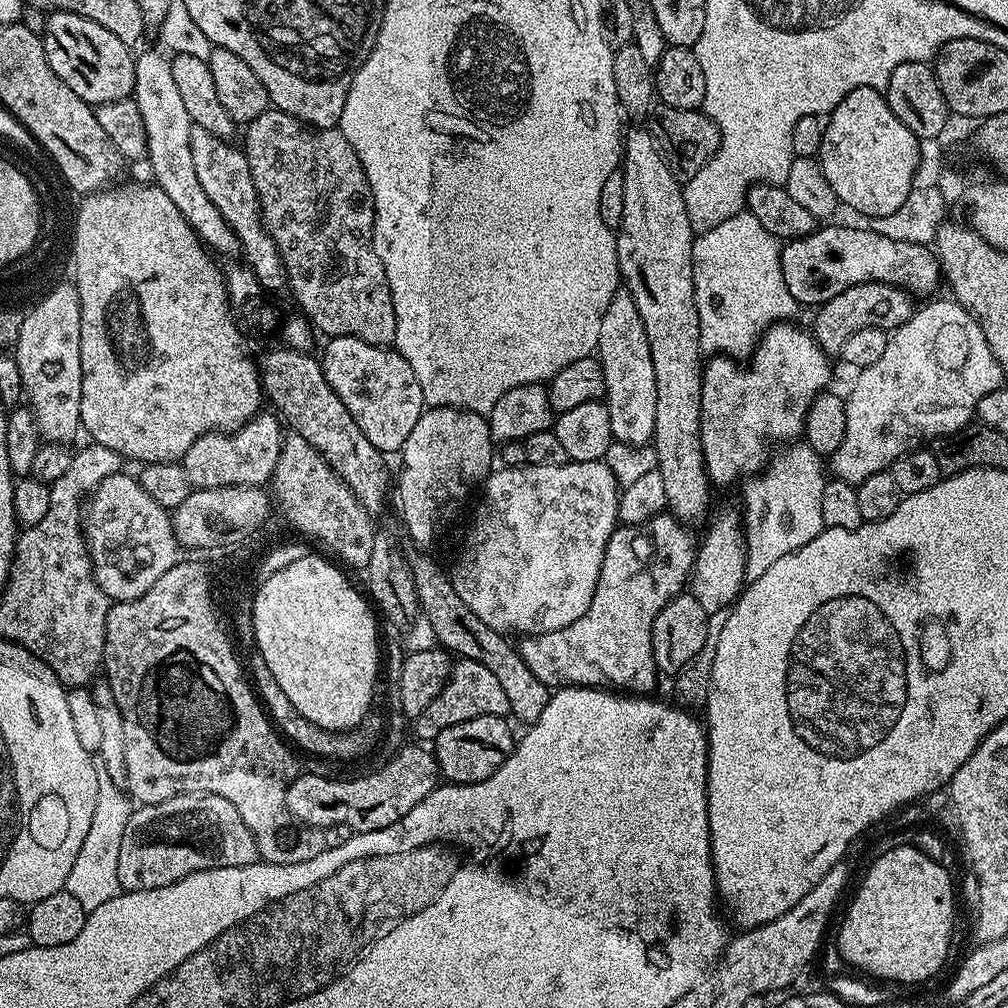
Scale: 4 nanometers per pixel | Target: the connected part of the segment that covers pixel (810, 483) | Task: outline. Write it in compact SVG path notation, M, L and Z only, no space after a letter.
M801 446L775 456L771 457L763 471L753 475L743 485L742 519L744 539L748 541L744 575L749 581L766 574L766 570L770 570L778 558L786 558L786 554L806 546L806 542L825 529L822 522L822 490L826 480L820 477L820 468L812 461L812 449Z

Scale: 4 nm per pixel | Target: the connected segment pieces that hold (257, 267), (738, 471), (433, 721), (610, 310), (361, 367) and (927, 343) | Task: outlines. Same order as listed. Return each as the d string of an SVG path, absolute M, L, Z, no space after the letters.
M193 126L190 130L190 158L194 158L194 171L198 173L198 182L202 182L202 190L206 190L210 202L214 202L218 208L218 214L222 214L222 218L226 218L234 230L247 267L252 269L265 290L283 289L286 281L282 258L274 246L274 238L270 238L264 221L260 219L260 203L243 151L237 145L235 148L225 137L215 136L210 134L210 130Z
M792 322L773 324L760 337L745 368L739 368L735 359L723 354L713 355L709 359L712 361L703 365L700 441L704 467L713 485L732 484L735 480L743 481L749 474L759 473L770 456L768 436L776 440L783 436L799 437L812 400L829 387L828 379L832 376L829 353L818 346L811 331L804 329L803 332L794 325Z
M460 658L453 663L452 672L442 686L438 698L434 698L434 702L430 702L430 706L426 706L422 714L414 717L415 739L420 742L434 742L438 734L446 730L446 726L458 726L458 722L470 722L470 718L483 716L507 717L512 711L506 698L506 690L502 690L495 671L488 664Z
M626 290L617 291L610 306L606 306L606 314L602 314L598 359L604 371L604 396L610 410L613 437L622 444L647 445L656 432L658 390L654 358L650 354L650 342L638 314L638 306Z
M333 336L322 355L326 382L334 394L342 398L342 406L346 406L350 418L358 422L358 430L370 438L378 451L399 453L426 407L422 386L418 386L410 362L391 347L362 342L357 336Z
M951 298L936 300L925 308L917 307L912 317L891 333L882 358L878 358L874 366L859 369L855 376L852 393L847 393L844 401L844 437L838 450L830 456L831 475L853 486L870 478L870 474L891 469L899 456L917 451L931 441L951 437L960 428L967 428L973 423L980 399L1002 384L1000 367L978 322Z

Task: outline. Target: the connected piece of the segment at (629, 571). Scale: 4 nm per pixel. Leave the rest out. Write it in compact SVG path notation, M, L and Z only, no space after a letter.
M657 514L653 516L651 520L644 521L643 524L617 527L610 538L610 542L606 546L606 554L602 558L602 570L598 574L598 586L594 590L594 598L590 602L586 614L582 614L582 618L578 618L578 622L574 622L562 630L554 630L542 636L530 636L521 639L521 644L518 644L520 657L524 659L526 666L534 674L536 681L552 690L559 690L565 686L571 686L573 688L623 690L628 694L655 693L652 692L656 688L656 656L652 653L652 627L658 624L658 617L662 606L666 606L666 602L670 602L675 596L681 595L681 593L685 591L686 585L689 583L692 575L692 566L696 562L698 544L695 539L692 541L692 536L688 532L691 531L671 514Z

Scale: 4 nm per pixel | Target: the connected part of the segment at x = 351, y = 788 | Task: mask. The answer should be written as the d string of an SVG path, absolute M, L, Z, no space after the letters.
M411 743L406 745L385 768L380 768L369 776L342 780L307 774L297 775L286 790L284 801L288 813L301 826L323 830L341 824L350 826L353 833L373 832L398 822L438 787L435 755L429 749L427 752L424 749L427 747L419 743Z

